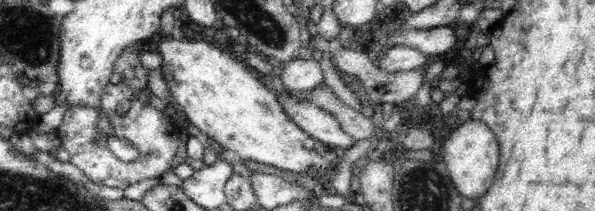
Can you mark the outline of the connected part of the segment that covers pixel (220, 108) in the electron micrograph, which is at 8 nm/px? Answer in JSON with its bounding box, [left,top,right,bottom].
[156,36,356,190]

